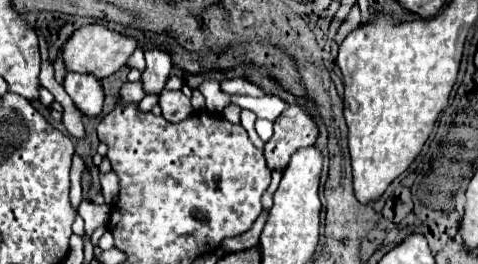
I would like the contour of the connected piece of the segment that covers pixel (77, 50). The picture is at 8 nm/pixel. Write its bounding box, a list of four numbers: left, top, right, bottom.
[61,25,137,79]

